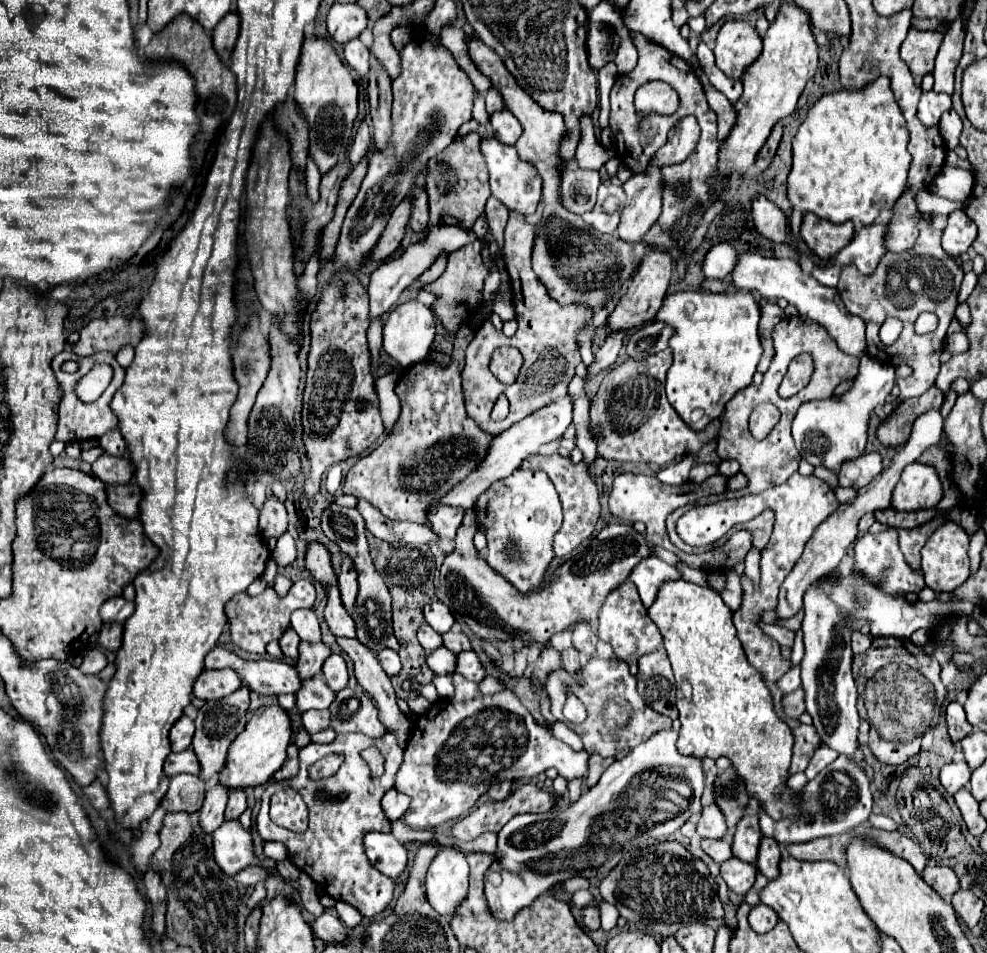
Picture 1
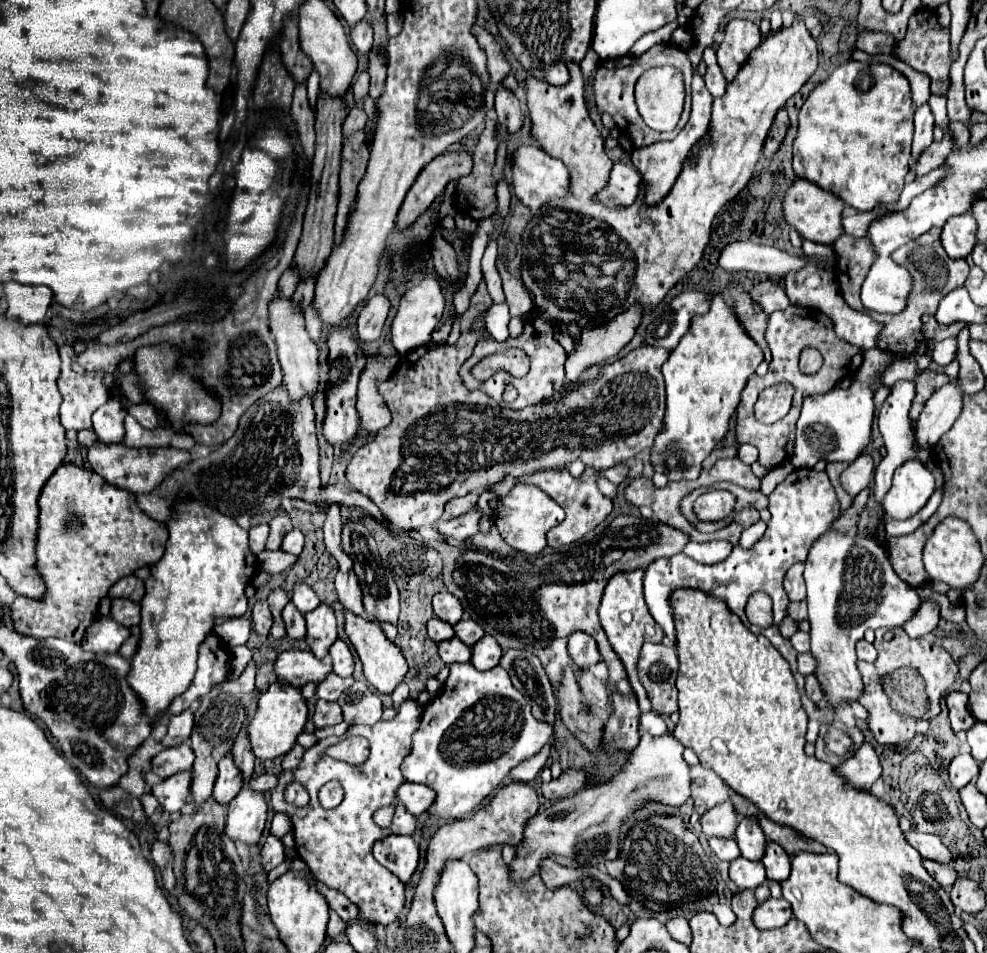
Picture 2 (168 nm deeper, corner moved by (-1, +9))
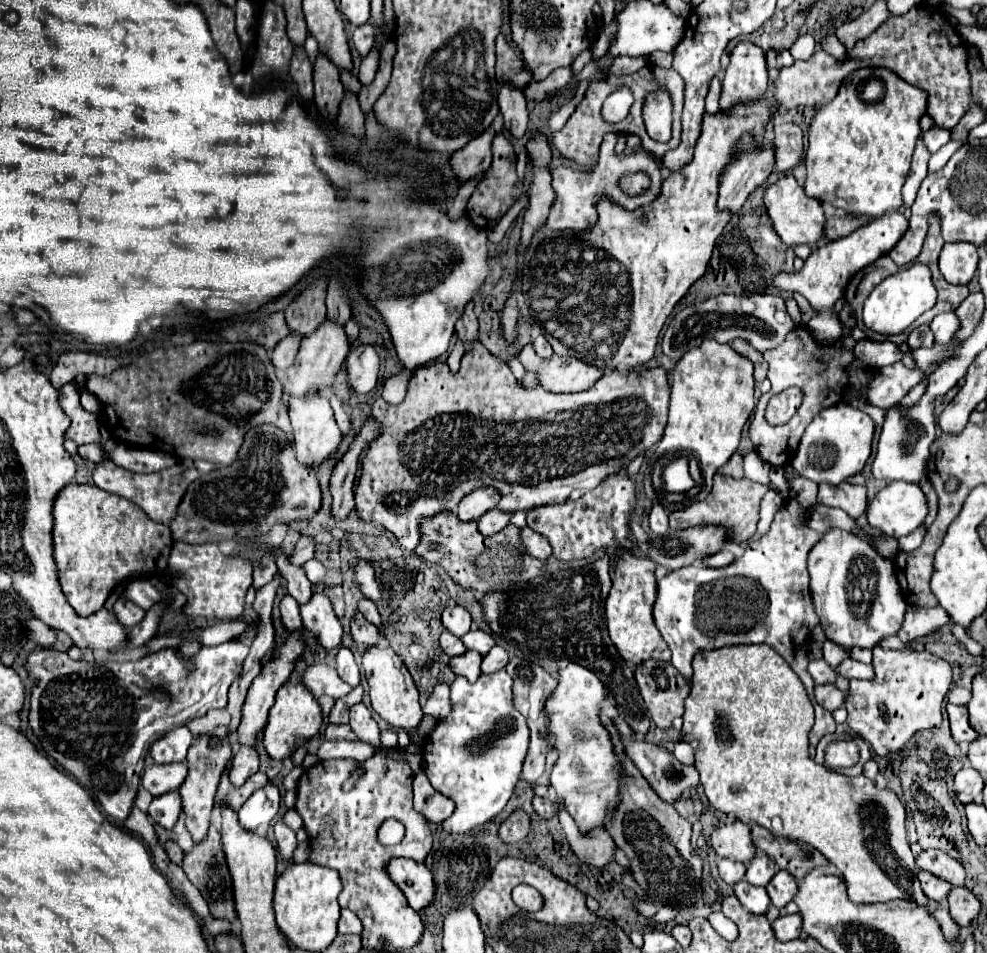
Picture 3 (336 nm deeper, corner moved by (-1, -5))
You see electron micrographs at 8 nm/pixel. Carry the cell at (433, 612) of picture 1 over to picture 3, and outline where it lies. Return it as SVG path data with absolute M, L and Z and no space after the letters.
M448 606L442 612L442 624L444 624L444 628L448 632L452 632L458 638L462 638L470 630L472 618L470 618L466 608L462 608L462 606Z

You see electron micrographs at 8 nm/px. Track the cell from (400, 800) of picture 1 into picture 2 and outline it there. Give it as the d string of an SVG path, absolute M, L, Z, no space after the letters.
M406 782L400 786L396 800L400 804L404 804L410 814L420 816L422 812L426 812L430 808L430 804L434 804L434 790L430 790L424 784Z

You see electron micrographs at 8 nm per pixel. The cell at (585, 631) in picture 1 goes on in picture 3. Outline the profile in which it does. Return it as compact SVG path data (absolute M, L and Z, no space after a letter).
M570 662L560 670L560 682L546 702L552 744L558 750L558 760L550 774L550 786L556 790L556 802L564 802L580 832L600 828L608 808L618 800L620 764L612 752L608 732L600 726L598 704L604 698L604 686L594 672Z

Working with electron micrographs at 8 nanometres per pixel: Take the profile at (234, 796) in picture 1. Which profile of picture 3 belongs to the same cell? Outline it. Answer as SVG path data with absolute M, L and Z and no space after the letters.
M290 634L288 642L282 644L282 646L276 650L276 654L272 656L272 660L270 660L268 664L262 666L262 672L254 678L254 682L252 682L252 686L250 686L250 690L248 690L248 696L246 696L246 700L244 700L244 706L242 706L242 722L240 722L238 732L236 732L236 734L238 734L238 744L250 746L250 748L256 746L258 734L260 734L260 732L264 730L264 726L266 726L268 710L270 710L272 704L274 704L274 696L276 696L278 688L288 680L288 676L290 676L290 672L292 672L292 668L294 668L294 660L302 654L302 650L304 650L302 634Z

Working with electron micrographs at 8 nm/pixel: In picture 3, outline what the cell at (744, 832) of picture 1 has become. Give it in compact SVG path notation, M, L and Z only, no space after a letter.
M756 854L748 868L746 868L746 880L754 886L766 886L766 882L770 882L770 878L776 872L776 864L772 858L768 858L766 854Z

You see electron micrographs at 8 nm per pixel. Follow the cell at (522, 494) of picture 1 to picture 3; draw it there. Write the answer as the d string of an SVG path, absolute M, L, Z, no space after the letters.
M530 528L520 530L520 544L526 554L530 554L538 560L546 560L550 556L550 544L548 544L546 536L542 536Z

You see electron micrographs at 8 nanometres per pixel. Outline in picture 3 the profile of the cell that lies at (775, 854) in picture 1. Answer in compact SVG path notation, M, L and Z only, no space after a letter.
M780 870L774 874L774 878L766 886L772 904L782 910L796 894L796 880L792 874L786 874L786 870Z

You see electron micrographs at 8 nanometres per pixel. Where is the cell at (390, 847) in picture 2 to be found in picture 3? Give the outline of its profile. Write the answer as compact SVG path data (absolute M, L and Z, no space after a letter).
M392 858L386 864L386 872L390 880L404 892L408 904L414 910L430 904L434 896L434 882L430 870L424 864L408 858Z

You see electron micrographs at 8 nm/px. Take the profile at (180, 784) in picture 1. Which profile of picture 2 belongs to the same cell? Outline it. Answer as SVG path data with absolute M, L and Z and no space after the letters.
M178 772L162 780L160 784L152 786L152 794L156 796L164 812L170 812L170 814L178 812L190 794L190 772Z

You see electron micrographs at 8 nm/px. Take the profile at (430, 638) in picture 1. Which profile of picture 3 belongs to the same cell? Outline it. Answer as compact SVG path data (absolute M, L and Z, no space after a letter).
M442 632L442 636L440 636L440 648L444 650L444 654L448 654L448 656L458 656L458 654L462 654L462 652L466 652L466 648L464 648L464 644L462 644L462 640L460 638L456 638L454 634L450 634L450 632Z

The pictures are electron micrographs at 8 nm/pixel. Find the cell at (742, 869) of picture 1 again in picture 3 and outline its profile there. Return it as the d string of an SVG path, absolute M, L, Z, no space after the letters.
M740 880L738 884L732 886L732 890L734 890L734 896L742 902L742 906L746 910L750 910L752 914L764 914L770 906L770 898L768 898L766 888L758 888L746 880Z

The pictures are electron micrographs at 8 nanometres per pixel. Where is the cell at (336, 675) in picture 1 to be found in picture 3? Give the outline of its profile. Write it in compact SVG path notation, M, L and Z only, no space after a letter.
M342 646L340 652L336 654L336 670L338 670L338 676L344 682L348 682L352 688L360 684L360 670L356 666L356 660L354 660L352 652L346 646Z

